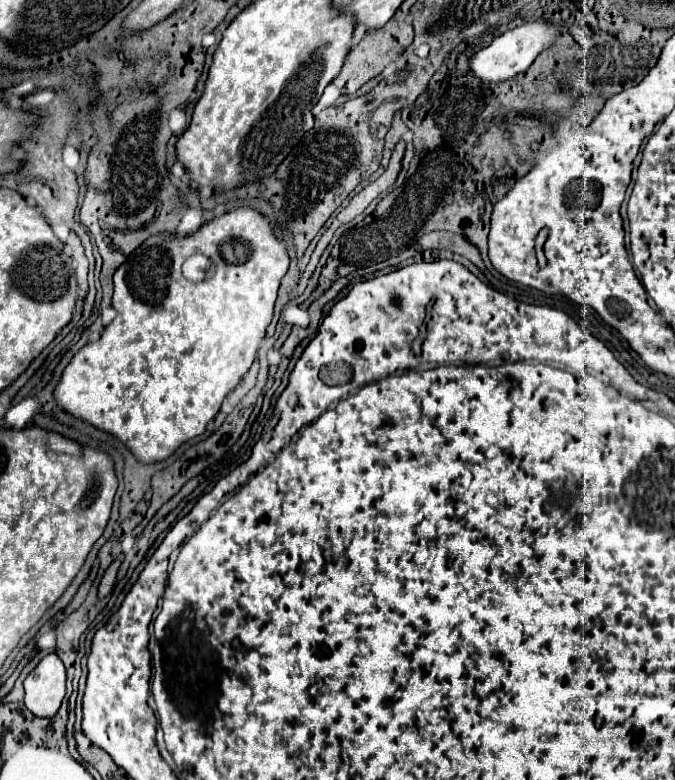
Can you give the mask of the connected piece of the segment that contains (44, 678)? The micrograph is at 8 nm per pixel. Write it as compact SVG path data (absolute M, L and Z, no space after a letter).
M57 654L45 656L25 678L25 706L41 718L57 714L65 696L65 666Z

